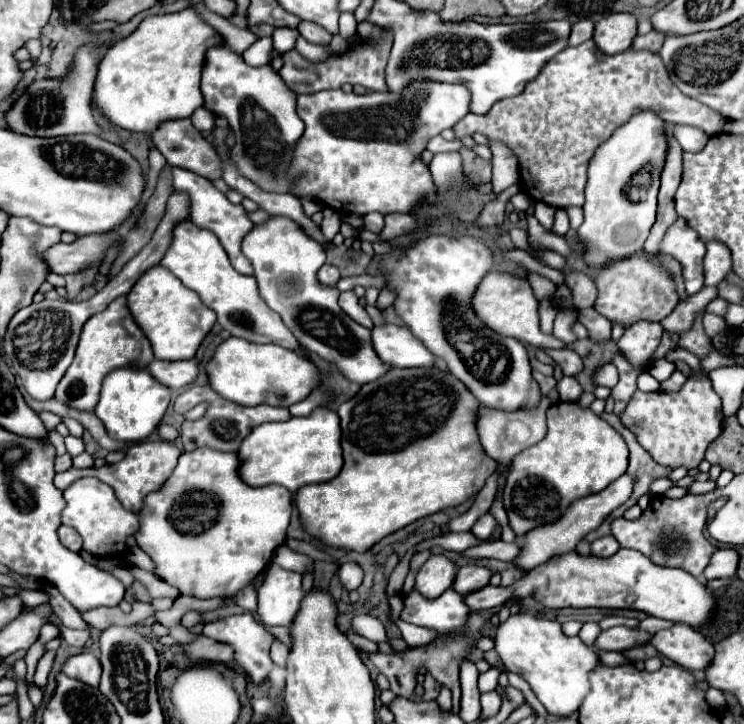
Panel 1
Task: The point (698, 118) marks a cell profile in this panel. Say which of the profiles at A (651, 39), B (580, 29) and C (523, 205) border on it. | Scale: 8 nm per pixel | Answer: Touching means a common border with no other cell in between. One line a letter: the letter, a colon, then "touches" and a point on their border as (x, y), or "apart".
A: touches (645, 48)
B: touches (582, 43)
C: touches (527, 195)

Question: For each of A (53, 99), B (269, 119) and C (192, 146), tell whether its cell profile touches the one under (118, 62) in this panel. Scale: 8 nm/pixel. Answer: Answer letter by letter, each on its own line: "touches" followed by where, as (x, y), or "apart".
A: touches (95, 77)
B: touches (202, 69)
C: touches (167, 120)

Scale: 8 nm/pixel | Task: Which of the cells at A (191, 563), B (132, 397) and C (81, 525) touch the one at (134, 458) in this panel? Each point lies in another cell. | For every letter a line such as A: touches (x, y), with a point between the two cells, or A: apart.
A: touches (161, 486)
B: touches (137, 441)
C: touches (106, 484)

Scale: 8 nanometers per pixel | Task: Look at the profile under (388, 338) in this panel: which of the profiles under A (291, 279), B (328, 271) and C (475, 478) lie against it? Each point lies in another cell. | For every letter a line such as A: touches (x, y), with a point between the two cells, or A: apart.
A: touches (376, 352)
B: apart
C: touches (412, 366)

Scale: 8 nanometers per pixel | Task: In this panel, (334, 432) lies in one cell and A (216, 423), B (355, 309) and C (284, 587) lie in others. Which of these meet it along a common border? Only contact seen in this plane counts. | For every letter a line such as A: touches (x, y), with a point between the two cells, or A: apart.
A: touches (257, 426)
B: apart
C: apart

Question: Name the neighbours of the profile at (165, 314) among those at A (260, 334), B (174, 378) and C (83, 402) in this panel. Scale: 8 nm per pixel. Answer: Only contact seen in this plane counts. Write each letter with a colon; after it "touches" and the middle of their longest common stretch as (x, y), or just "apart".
A: touches (189, 288)
B: touches (172, 360)
C: touches (139, 326)

